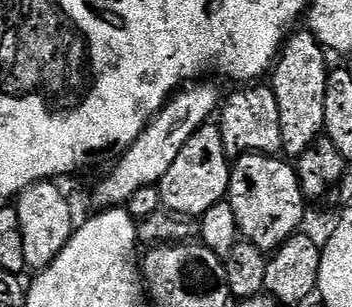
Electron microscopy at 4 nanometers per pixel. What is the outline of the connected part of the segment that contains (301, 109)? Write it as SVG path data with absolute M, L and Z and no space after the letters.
M310 29L298 31L284 42L283 50L279 52L269 75L269 86L277 97L277 109L281 113L282 154L287 157L298 157L305 153L305 149L309 149L309 145L313 145L313 141L317 141L324 134L325 85L329 74L329 55L315 40Z

